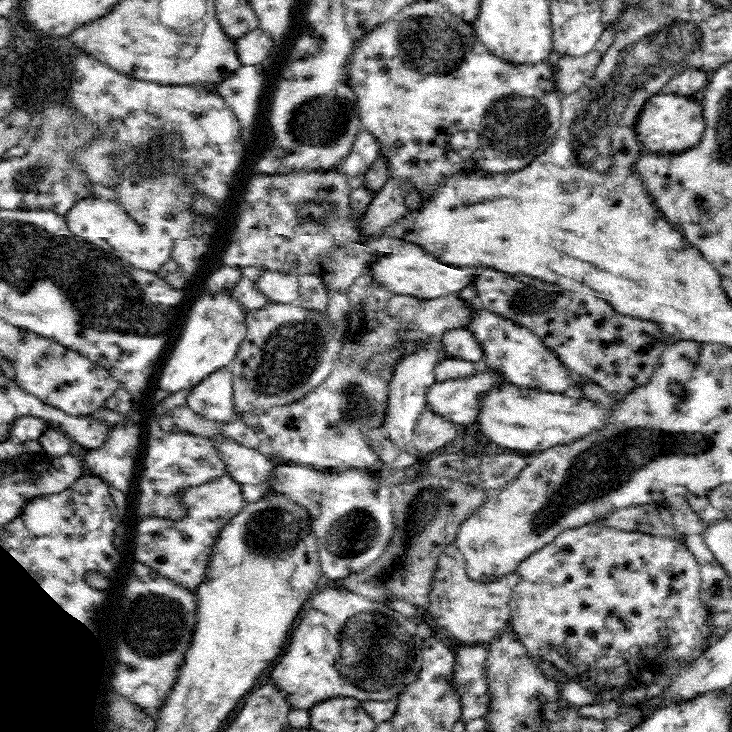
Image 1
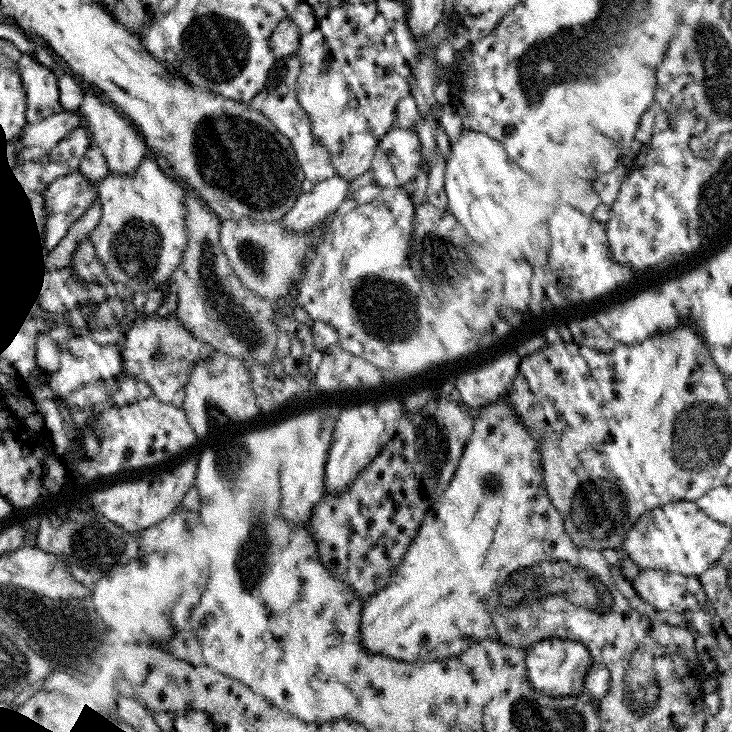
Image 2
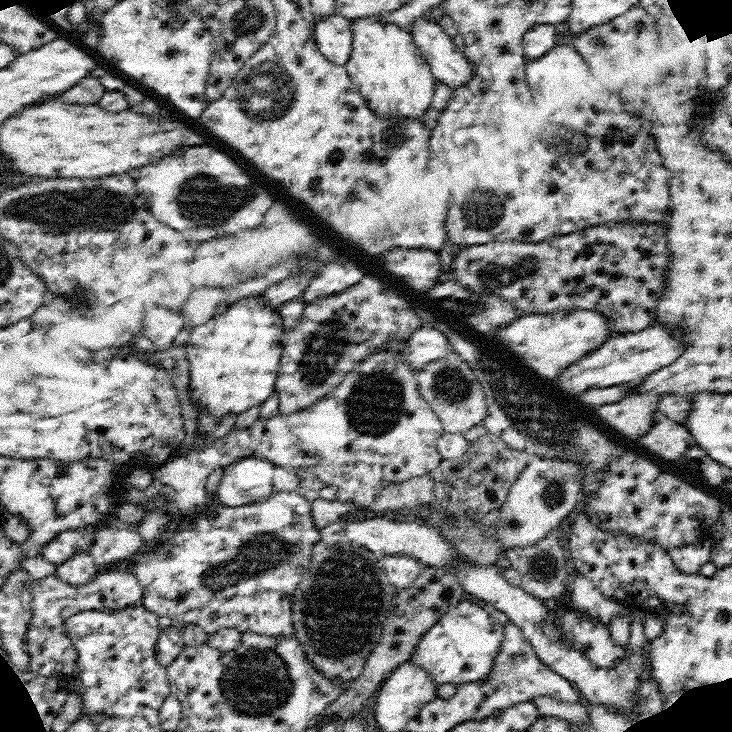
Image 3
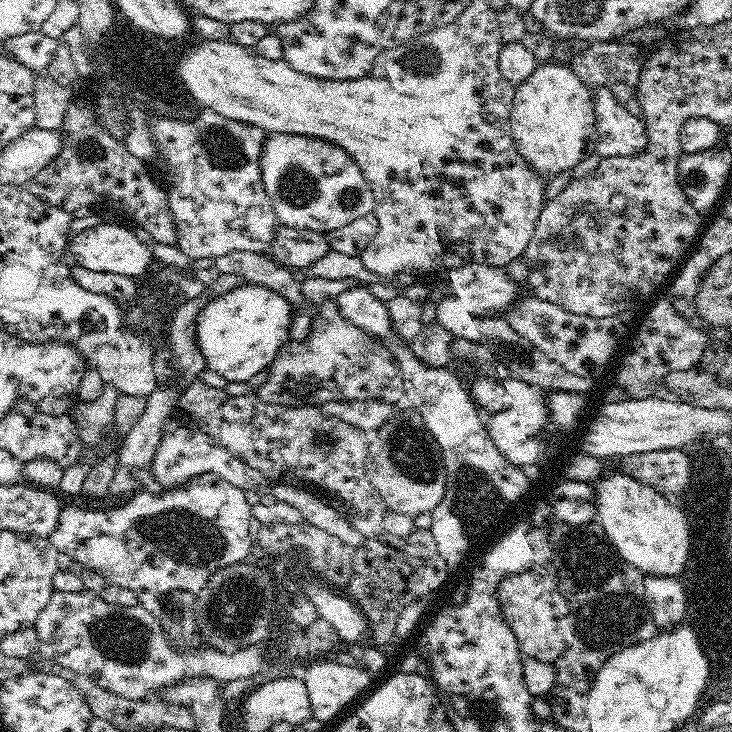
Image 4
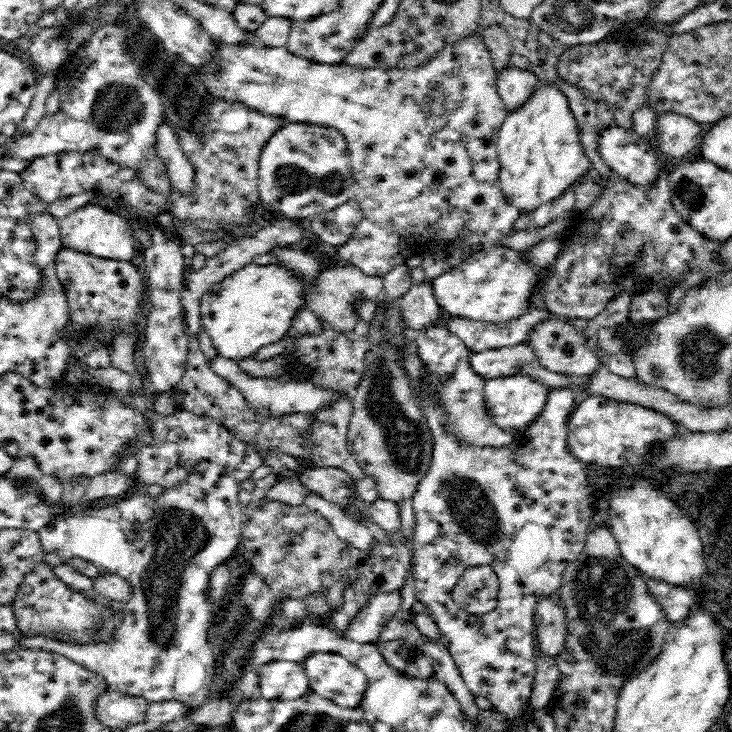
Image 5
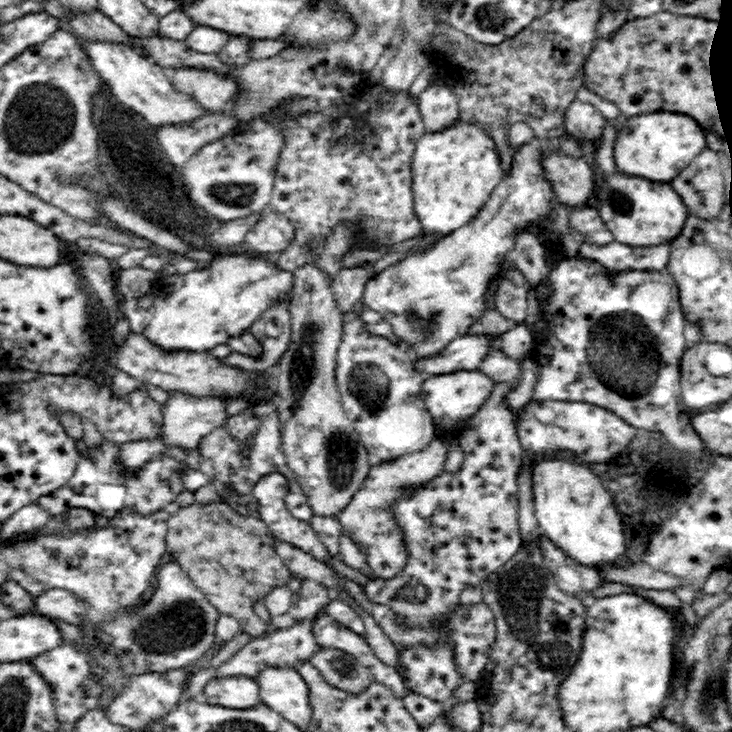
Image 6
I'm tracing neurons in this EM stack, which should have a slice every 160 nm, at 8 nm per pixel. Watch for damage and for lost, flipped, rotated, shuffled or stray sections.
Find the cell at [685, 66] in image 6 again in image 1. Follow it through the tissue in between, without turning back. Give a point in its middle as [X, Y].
[579, 217]

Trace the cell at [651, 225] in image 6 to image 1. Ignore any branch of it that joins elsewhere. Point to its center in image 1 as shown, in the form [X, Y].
[672, 123]

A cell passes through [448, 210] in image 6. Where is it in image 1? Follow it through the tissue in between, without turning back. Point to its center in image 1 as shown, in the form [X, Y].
[515, 24]

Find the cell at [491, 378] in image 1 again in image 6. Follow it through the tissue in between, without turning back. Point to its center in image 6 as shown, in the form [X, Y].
[452, 396]

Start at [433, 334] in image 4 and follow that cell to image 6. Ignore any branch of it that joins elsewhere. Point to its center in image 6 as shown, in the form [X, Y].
[349, 285]

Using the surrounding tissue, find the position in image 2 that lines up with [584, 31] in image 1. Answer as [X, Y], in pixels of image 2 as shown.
[677, 599]

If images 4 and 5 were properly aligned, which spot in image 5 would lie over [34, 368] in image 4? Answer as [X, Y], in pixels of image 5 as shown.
[25, 351]

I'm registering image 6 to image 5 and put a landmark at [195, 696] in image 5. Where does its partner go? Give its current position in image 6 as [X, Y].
[129, 705]

